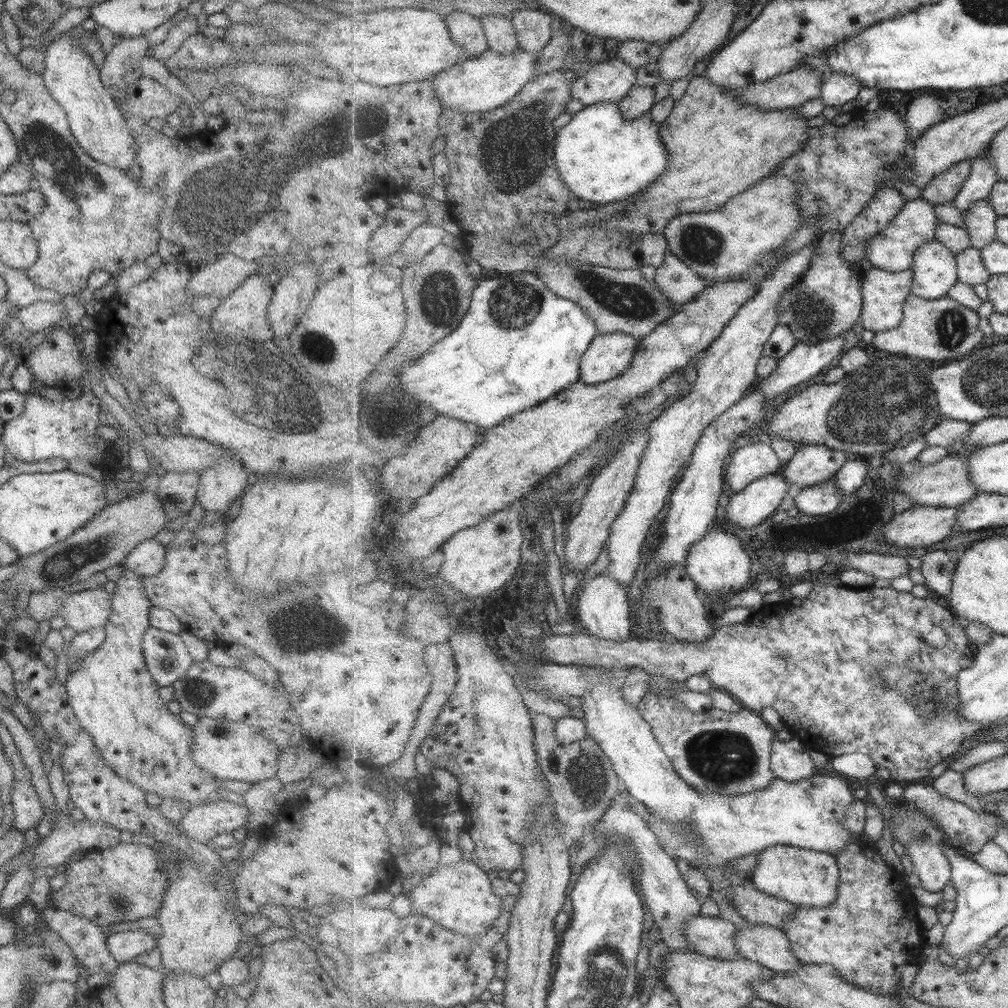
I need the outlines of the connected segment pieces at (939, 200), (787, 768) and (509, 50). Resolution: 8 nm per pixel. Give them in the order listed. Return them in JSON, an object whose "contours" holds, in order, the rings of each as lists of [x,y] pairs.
{"contours":[[[[972,160],[958,162],[953,168],[949,168],[949,172],[943,172],[925,185],[921,197],[933,205],[953,203],[971,176],[972,170]]],[[[775,738],[772,744],[772,769],[777,777],[794,783],[815,775],[817,765],[801,740],[792,738],[782,742]]],[[[483,16],[482,25],[490,51],[509,56],[523,50],[517,40],[517,29],[511,17]]]]}

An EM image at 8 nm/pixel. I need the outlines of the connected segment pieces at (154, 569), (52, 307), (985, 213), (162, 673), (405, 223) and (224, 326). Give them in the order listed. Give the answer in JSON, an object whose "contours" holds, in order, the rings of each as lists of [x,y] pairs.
{"contours":[[[[150,539],[137,544],[124,559],[125,569],[143,576],[154,576],[165,563],[165,546]]],[[[37,301],[21,307],[17,312],[19,329],[33,332],[41,332],[56,324],[65,322],[67,313],[60,302]]],[[[989,197],[972,204],[963,215],[964,224],[971,237],[971,247],[982,249],[998,240],[999,216]]],[[[151,625],[142,636],[142,656],[151,678],[158,686],[171,685],[179,680],[194,662],[179,635]]],[[[403,207],[382,209],[386,217],[385,222],[374,232],[368,244],[368,250],[375,264],[381,264],[390,255],[399,251],[417,226],[429,222],[425,209],[419,212],[406,210]]],[[[258,271],[249,275],[229,296],[220,299],[213,309],[210,328],[232,341],[245,339],[271,341],[274,334],[267,324],[267,306],[269,306],[273,291],[274,288],[266,279],[266,271]]]]}

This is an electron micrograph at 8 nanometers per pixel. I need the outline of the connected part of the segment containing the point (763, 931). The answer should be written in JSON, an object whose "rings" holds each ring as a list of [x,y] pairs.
{"rings":[[[751,925],[739,929],[734,936],[740,956],[757,961],[777,973],[798,969],[802,963],[792,951],[789,937],[773,925]]]}

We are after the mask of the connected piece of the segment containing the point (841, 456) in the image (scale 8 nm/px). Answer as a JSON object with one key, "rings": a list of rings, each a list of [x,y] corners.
{"rings":[[[801,445],[795,456],[783,467],[785,478],[804,488],[835,478],[840,468],[852,458],[846,450],[829,448],[825,445]]]}

